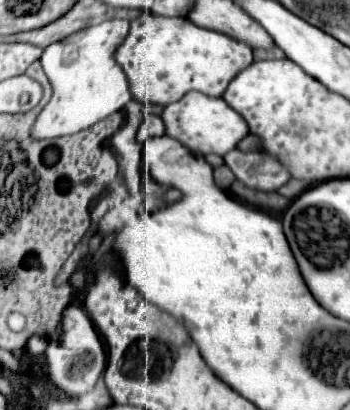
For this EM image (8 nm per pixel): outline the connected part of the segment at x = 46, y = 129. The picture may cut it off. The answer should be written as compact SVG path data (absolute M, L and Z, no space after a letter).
M111 19L107 23L73 33L71 37L45 49L41 65L53 87L53 97L33 125L35 139L51 139L83 131L111 115L111 111L123 109L131 101L127 77L115 61L115 41L123 41L127 33L127 19Z

